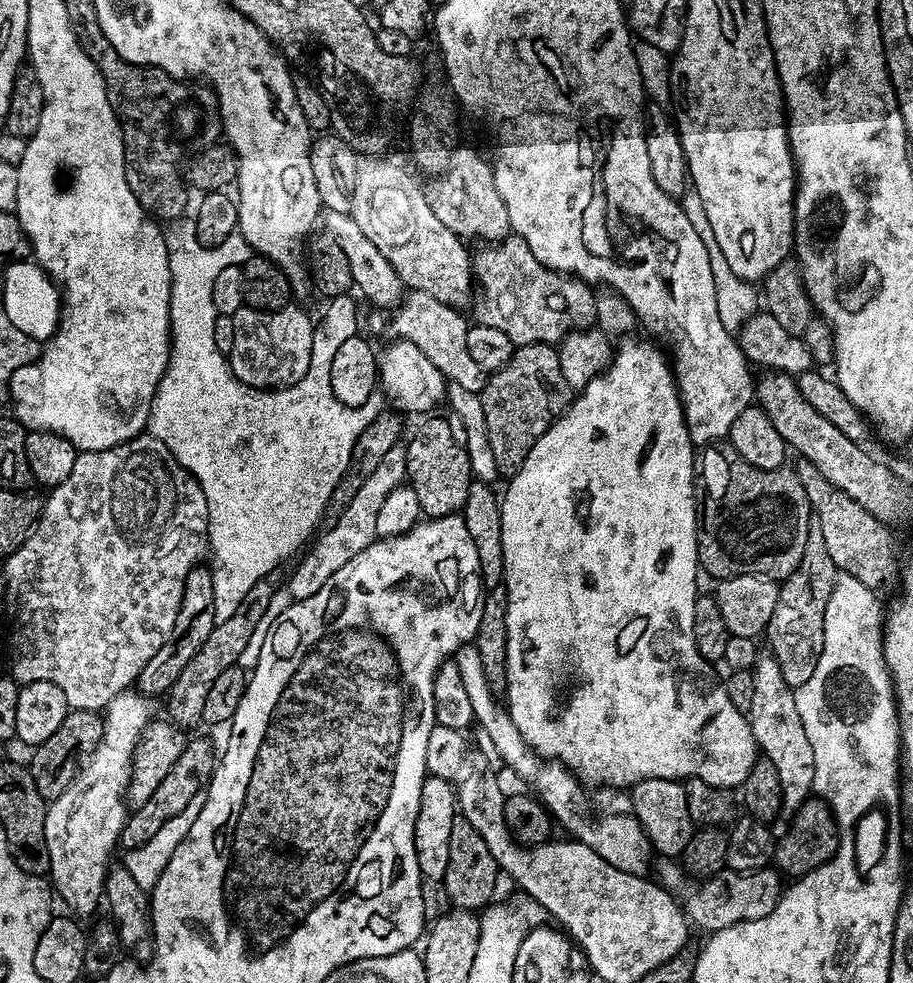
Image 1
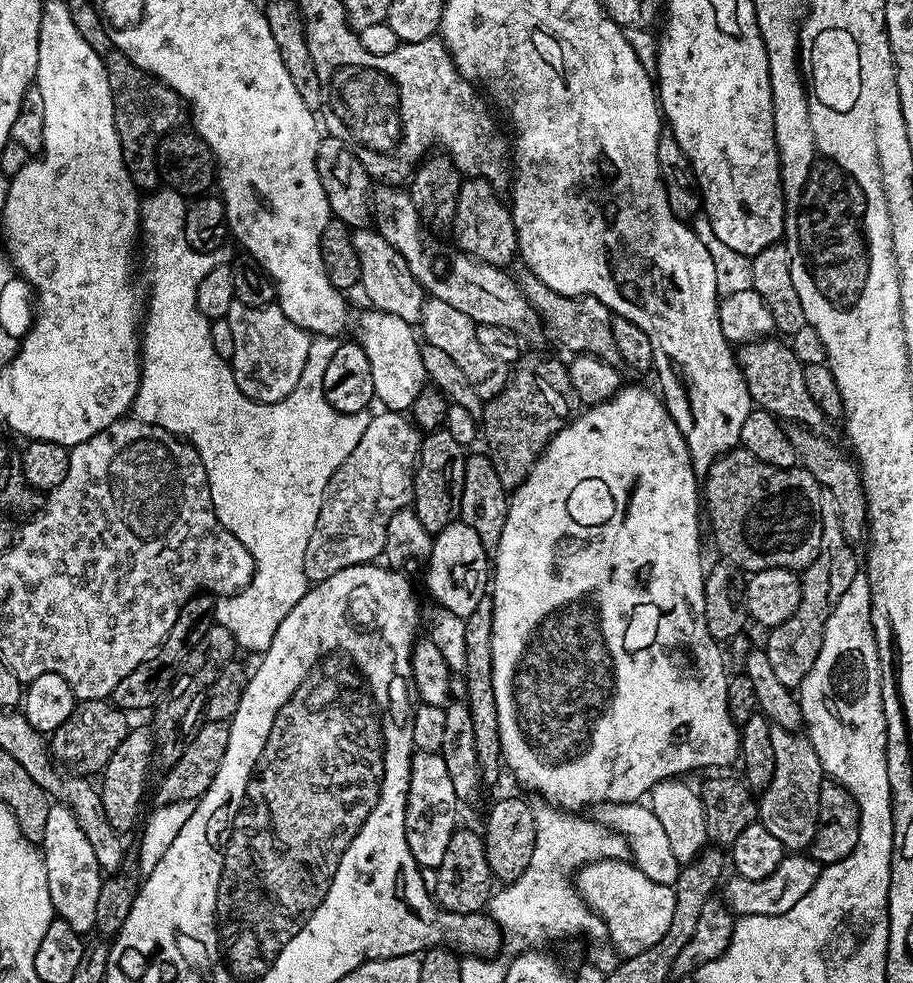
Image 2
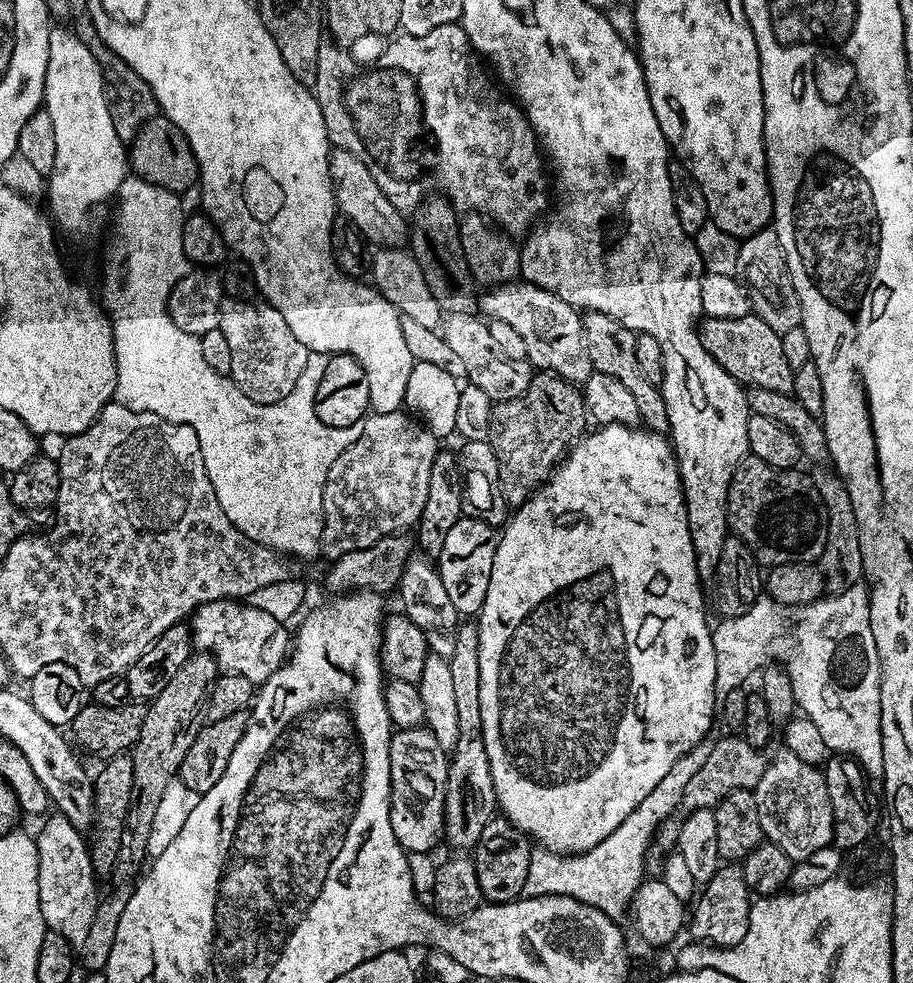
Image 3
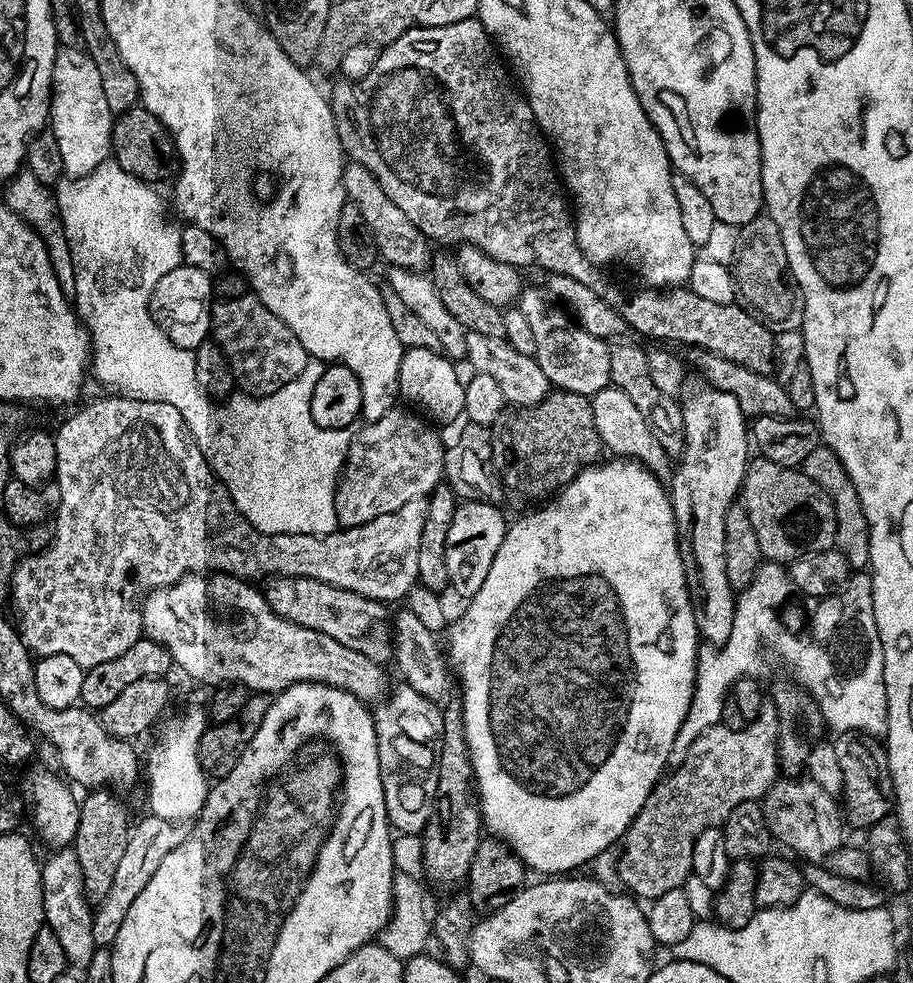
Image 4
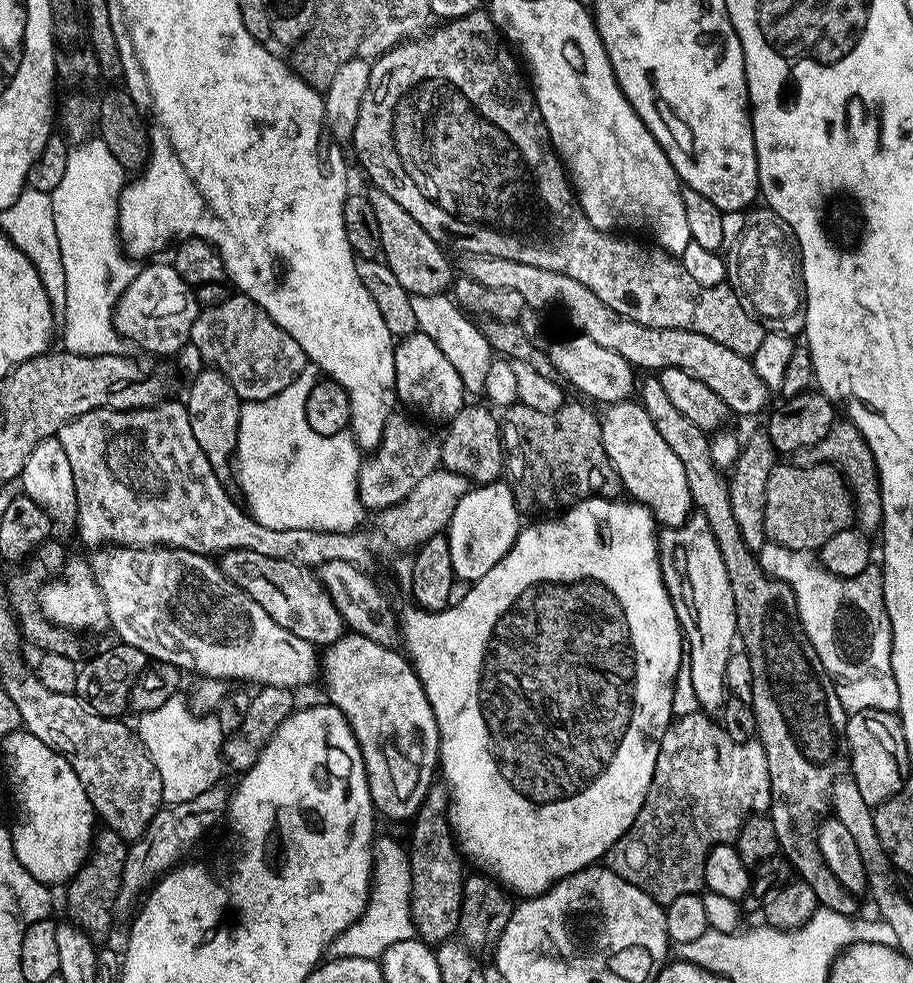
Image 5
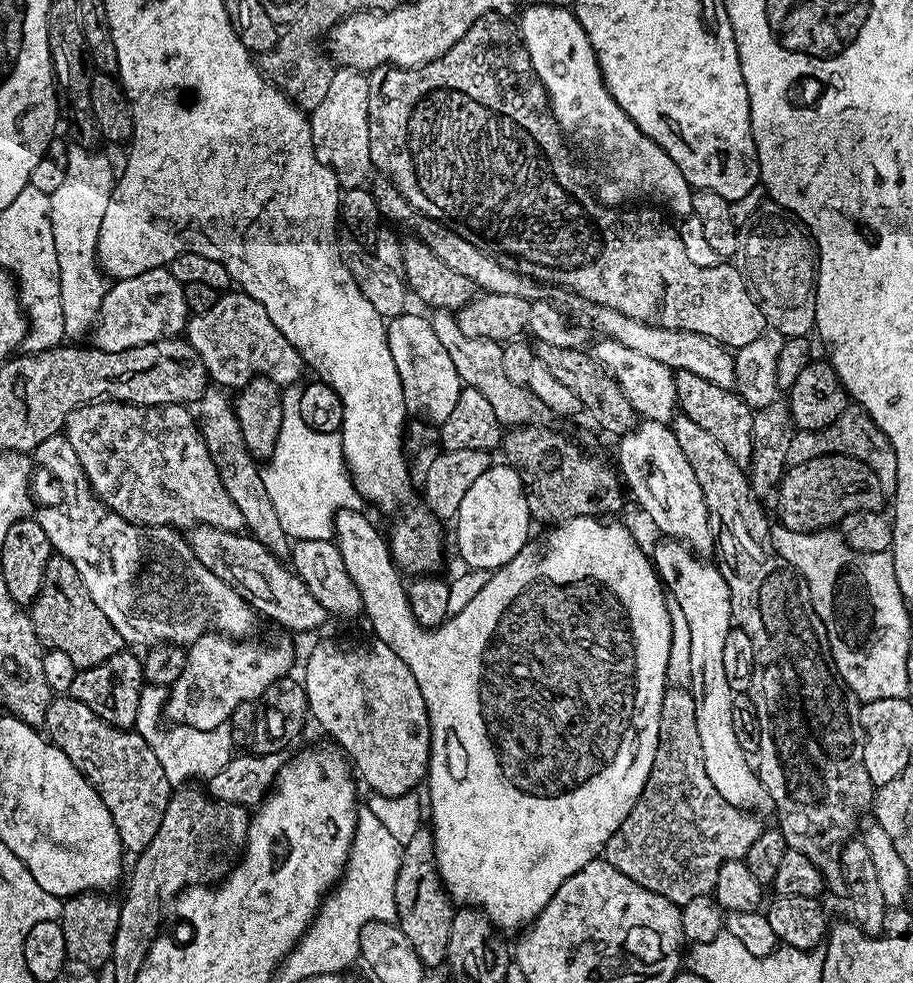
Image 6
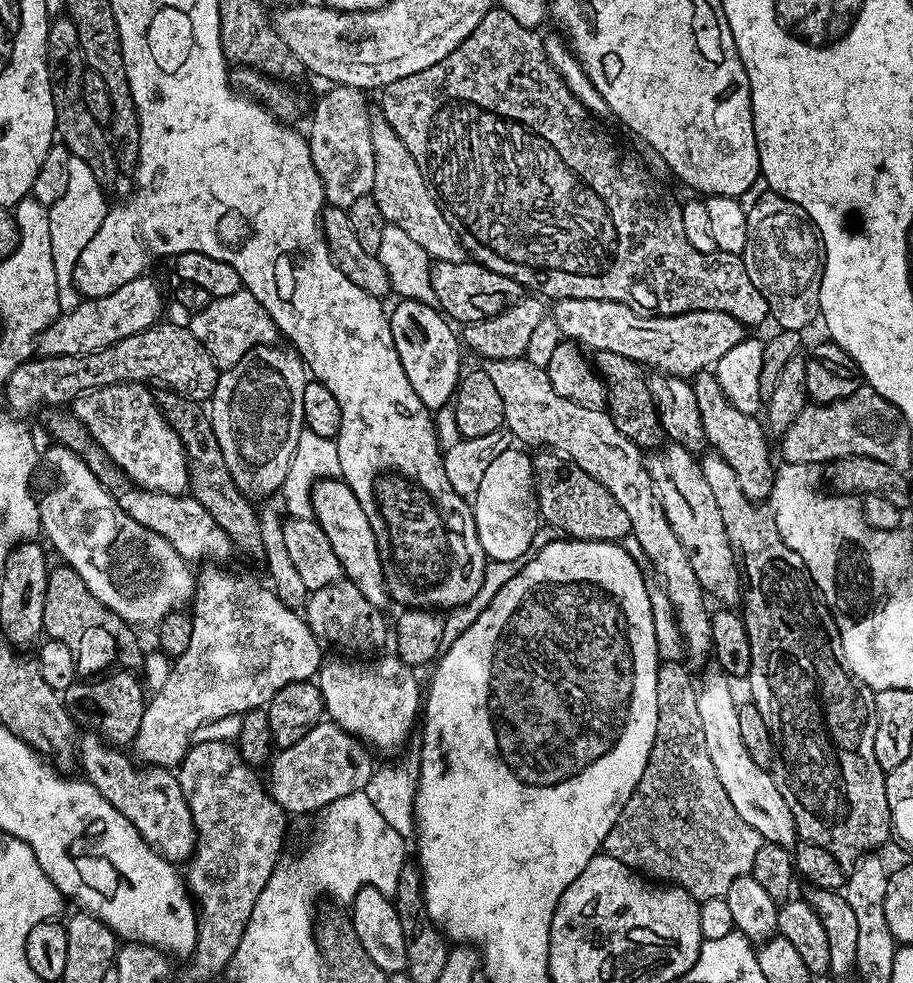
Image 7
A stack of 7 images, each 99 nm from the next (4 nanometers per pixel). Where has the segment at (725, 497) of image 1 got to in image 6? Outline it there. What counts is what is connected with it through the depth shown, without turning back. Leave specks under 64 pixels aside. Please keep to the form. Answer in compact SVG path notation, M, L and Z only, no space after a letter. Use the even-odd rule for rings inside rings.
M819 456L802 461L801 464L793 464L785 471L779 482L778 493L780 492L780 520L783 527L792 532L819 532L831 529L839 525L840 521L846 518L846 514L858 510L877 511L884 500L884 488L876 477L876 472L870 465L858 456Z

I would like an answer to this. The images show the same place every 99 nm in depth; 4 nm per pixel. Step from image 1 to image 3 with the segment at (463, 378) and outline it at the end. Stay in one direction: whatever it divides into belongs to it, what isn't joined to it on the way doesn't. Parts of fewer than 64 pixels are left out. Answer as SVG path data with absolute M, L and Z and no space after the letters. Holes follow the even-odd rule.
M447 314L442 320L442 335L466 365L467 383L478 386L493 402L518 398L530 386L534 369L527 359L508 358L496 347L488 324L476 314Z

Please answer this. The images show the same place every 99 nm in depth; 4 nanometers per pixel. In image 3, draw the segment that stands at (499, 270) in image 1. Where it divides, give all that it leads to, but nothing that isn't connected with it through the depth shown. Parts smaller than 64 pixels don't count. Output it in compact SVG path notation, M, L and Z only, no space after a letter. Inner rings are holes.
M585 311L582 316L584 322L584 341L586 350L590 354L590 362L595 371L602 374L610 374L634 394L634 402L638 402L638 414L643 427L649 431L661 434L668 432L668 415L666 414L666 402L662 398L659 387L642 374L642 369L638 367L638 356L636 354L637 333L631 332L622 322L610 318L601 312Z

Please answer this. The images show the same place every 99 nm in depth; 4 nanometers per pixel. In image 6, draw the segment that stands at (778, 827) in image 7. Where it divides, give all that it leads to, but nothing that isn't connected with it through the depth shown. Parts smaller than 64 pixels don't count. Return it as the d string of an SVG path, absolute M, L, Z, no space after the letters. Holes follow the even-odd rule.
M671 538L661 541L656 549L651 549L650 559L670 600L682 608L690 629L690 691L694 698L694 718L698 722L698 738L702 742L706 774L710 774L714 790L718 790L718 794L722 794L730 806L751 810L756 814L771 813L773 806L770 794L760 780L757 769L748 765L749 757L734 734L734 693L730 690L730 682L726 682L726 670L722 666L723 643L726 642L726 634L734 627L726 578L722 578L715 563L701 558L687 544Z

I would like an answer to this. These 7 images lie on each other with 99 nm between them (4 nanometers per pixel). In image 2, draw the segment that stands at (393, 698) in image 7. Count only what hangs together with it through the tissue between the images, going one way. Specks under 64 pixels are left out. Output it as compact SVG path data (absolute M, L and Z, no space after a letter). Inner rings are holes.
M417 751L410 766L404 833L406 846L410 846L410 854L414 854L414 862L421 869L442 866L446 846L450 846L450 838L458 827L456 807L458 801L454 794L454 782L450 782L450 770L446 770L443 755L440 752Z

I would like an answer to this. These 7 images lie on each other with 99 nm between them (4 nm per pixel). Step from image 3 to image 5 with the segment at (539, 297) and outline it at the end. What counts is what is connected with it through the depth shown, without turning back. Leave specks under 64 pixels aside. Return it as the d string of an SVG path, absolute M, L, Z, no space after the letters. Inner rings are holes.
M572 334L569 340L560 340L552 349L549 347L546 355L552 363L552 372L565 385L573 384L584 396L604 400L609 405L617 404L619 400L629 399L633 395L634 367L631 362L622 358L622 354L614 354L614 350L606 350L606 346L598 346L598 342L594 342L589 336Z

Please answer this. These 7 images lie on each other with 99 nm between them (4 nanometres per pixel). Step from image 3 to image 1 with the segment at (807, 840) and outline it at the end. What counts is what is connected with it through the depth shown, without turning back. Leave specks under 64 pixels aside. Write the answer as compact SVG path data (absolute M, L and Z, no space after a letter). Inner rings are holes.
M770 650L759 653L751 673L754 678L754 702L747 715L752 733L759 751L778 769L778 782L782 782L784 791L784 808L798 810L813 795L814 750L810 746L810 738L806 738L806 726L802 726L802 714L798 714L796 693L786 678L782 678L782 670Z

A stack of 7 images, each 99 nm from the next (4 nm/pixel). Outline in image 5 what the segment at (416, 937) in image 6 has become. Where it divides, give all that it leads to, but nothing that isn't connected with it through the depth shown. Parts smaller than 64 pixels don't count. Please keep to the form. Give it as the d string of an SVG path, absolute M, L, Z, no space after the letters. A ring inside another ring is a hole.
M433 783L412 824L412 837L406 841L409 870L412 871L412 892L409 909L412 912L415 935L429 946L453 939L460 927L460 904L464 901L466 872L460 869L462 860L458 845L448 823L450 797L443 783Z

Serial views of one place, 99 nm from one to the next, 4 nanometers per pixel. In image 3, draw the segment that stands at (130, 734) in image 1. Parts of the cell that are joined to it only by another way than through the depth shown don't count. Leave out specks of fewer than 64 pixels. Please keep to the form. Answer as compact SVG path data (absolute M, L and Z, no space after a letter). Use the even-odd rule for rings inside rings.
M52 814L48 818L41 826L40 833L35 833L34 836L38 850L38 902L45 929L62 934L72 944L73 949L79 950L94 923L98 903L98 877L88 853L89 841L78 829L70 826L64 816Z

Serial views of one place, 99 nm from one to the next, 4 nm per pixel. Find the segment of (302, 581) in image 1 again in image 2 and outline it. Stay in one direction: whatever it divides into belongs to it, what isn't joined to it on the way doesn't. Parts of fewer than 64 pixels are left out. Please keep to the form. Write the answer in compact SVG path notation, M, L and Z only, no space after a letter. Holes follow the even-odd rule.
M387 410L375 413L362 439L350 452L349 458L334 472L327 483L322 508L314 531L303 552L304 576L309 583L320 583L338 574L348 566L369 564L377 561L385 551L386 530L394 514L409 507L413 497L413 474L416 469L417 454L420 451L421 435L416 426L403 414Z

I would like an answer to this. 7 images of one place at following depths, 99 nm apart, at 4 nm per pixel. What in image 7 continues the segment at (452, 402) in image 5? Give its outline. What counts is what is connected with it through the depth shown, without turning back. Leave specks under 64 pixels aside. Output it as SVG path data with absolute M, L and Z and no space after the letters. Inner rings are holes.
M401 299L398 304L400 305L396 309L391 309L388 321L394 334L398 358L402 362L402 370L406 370L406 378L410 378L414 394L418 394L425 406L429 410L440 409L453 399L456 386L460 382L461 341L457 333L456 336L452 333L453 325L445 319L439 307L409 299Z

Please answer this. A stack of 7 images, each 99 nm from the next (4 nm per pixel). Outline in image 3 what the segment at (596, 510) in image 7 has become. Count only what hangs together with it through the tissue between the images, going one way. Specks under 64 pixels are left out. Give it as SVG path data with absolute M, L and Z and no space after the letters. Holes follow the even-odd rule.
M537 371L518 398L493 403L487 441L498 458L498 482L508 505L531 500L533 492L556 471L578 434L585 431L584 420L583 391L551 372Z

